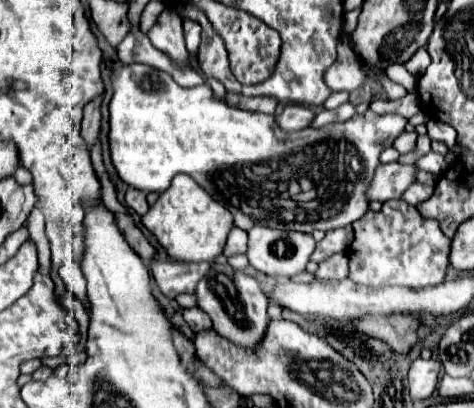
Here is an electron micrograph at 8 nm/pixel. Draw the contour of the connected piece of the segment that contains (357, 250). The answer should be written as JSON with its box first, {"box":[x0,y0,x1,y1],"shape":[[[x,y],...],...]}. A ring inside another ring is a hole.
{"box":[348,201,450,289],"shape":[[[386,201],[380,211],[368,211],[354,225],[354,241],[348,247],[348,279],[360,285],[386,287],[400,285],[422,289],[440,285],[448,269],[450,239],[442,233],[438,221],[424,219],[416,207],[406,201]]]}

